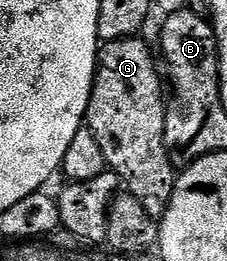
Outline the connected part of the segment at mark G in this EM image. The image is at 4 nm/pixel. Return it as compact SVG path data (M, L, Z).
M140 36L119 38L117 42L101 45L86 126L102 148L107 169L120 178L127 193L132 194L150 216L159 220L168 210L178 170L170 160L164 139L166 109L160 78L156 75L158 62L154 54L152 59L142 39Z

